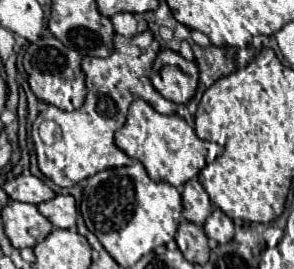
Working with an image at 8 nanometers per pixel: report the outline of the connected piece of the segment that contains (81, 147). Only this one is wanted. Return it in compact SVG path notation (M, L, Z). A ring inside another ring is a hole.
M149 30L143 32L141 36L135 36L135 38L123 38L117 34L115 36L115 50L109 58L89 58L87 60L87 56L85 56L81 68L87 76L85 80L87 80L89 92L87 92L83 106L79 110L73 110L73 112L59 110L57 106L47 106L47 110L43 114L39 114L37 122L33 124L33 142L35 142L35 154L37 154L39 170L49 180L53 180L57 186L75 186L79 180L89 178L101 170L127 166L131 162L131 158L113 144L115 142L113 136L125 124L127 110L129 110L129 104L133 100L143 98L161 114L175 114L177 112L177 104L171 100L165 100L161 94L153 92L151 82L145 84L145 92L141 90L141 96L131 96L131 94L139 94L139 90L135 92L135 82L139 88L139 82L143 86L143 80L149 78L147 72L143 74L143 62L139 58L141 40L153 40L153 34ZM43 120L55 122L61 130L61 136L53 144L45 144L39 136L39 124Z

